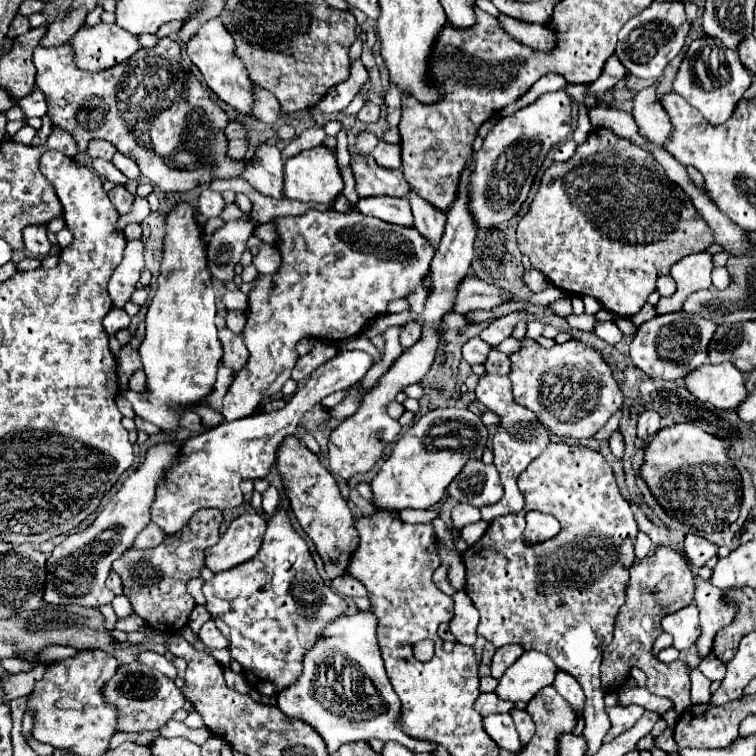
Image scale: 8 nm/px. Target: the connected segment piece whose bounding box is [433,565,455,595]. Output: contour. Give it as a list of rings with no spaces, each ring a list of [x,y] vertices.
[[[439,565],[437,569],[435,569],[435,573],[433,573],[433,583],[443,591],[443,593],[447,593],[447,595],[453,595],[455,593],[455,589],[449,585],[449,581],[447,581],[447,569],[443,567],[443,565]]]

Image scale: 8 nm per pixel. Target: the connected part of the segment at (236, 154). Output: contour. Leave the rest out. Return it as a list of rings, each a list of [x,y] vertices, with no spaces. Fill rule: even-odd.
[[[233,139],[233,141],[229,141],[229,145],[227,145],[227,153],[229,153],[229,157],[233,157],[233,159],[243,159],[245,151],[247,151],[245,139]]]

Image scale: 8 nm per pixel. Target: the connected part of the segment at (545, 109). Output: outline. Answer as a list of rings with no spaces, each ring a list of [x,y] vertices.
[[[565,89],[555,93],[545,93],[537,103],[503,117],[485,143],[481,151],[475,153],[475,169],[471,175],[471,213],[479,227],[495,227],[509,221],[527,199],[529,187],[547,157],[549,149],[567,139],[571,131],[571,99]]]

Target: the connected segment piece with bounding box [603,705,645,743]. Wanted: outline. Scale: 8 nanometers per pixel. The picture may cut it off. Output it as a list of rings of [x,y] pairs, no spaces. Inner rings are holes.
[[[627,705],[627,707],[611,707],[609,709],[609,719],[611,719],[611,729],[607,731],[603,743],[613,741],[617,735],[621,735],[625,729],[631,729],[635,721],[643,715],[643,707],[639,705]]]

